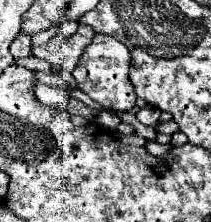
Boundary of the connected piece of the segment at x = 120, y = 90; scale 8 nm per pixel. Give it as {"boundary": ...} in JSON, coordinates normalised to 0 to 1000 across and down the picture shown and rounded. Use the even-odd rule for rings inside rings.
{"boundary":[[[450,158],[431,212],[393,239],[365,311],[346,320],[374,401],[403,410],[441,455],[526,482],[545,500],[621,500],[640,482],[640,410],[611,365],[611,302],[621,302],[621,248],[583,194],[517,158]]]}

